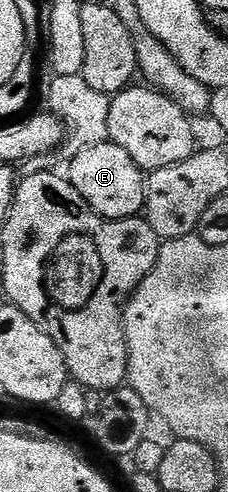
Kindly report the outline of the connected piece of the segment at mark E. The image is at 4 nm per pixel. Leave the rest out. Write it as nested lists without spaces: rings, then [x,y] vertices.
[[[111,140],[87,147],[70,158],[69,180],[75,192],[104,221],[116,221],[136,216],[143,207],[145,173],[133,163],[133,158]]]

